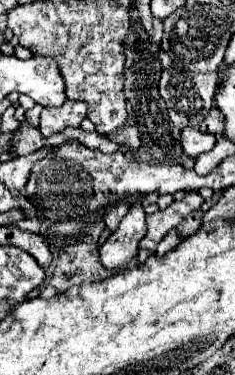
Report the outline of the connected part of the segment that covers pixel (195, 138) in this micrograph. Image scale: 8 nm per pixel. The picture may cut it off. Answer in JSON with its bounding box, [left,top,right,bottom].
[181,128,217,158]

